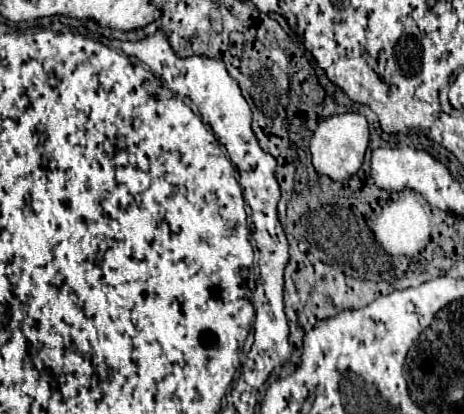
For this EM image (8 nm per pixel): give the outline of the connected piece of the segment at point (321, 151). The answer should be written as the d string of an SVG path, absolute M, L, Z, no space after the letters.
M347 112L347 114L331 116L331 118L319 122L317 130L311 136L309 150L313 156L313 166L319 174L325 174L333 180L347 180L349 176L353 176L361 168L367 146L369 146L367 118L357 112Z

